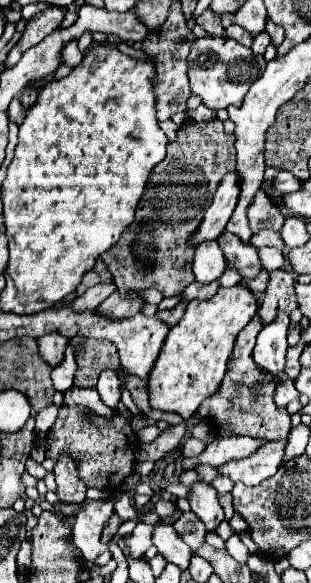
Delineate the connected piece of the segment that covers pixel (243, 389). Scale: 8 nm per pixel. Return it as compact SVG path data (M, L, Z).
M256 313L250 323L238 333L232 357L228 361L226 377L216 395L208 397L204 405L200 405L200 417L208 417L216 421L218 431L230 431L234 437L256 437L264 443L286 439L292 429L292 419L286 407L278 407L274 403L274 391L280 383L280 377L272 377L268 371L260 369L252 359L252 349L256 345L256 337L262 331L260 315Z

